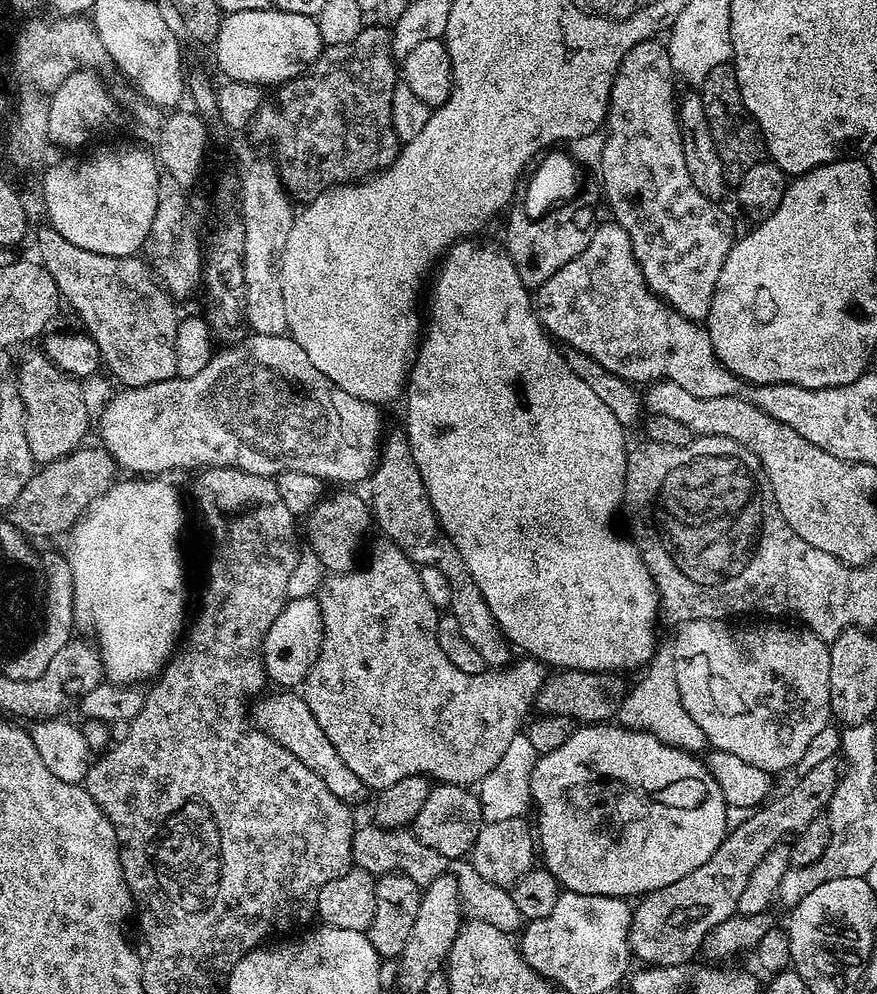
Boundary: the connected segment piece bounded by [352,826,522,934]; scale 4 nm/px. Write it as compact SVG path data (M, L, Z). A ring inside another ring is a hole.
M375 826L357 827L352 833L352 863L377 878L390 871L401 872L403 876L421 886L445 875L449 871L448 866L452 866L450 872L458 882L462 912L468 920L490 922L490 926L498 926L498 930L509 934L521 931L522 918L518 914L518 906L514 906L514 898L509 889L498 886L494 882L486 882L486 878L482 878L482 874L478 874L478 870L474 870L474 866L467 859L453 859L450 864L448 858L440 856L437 850L423 845L411 831Z

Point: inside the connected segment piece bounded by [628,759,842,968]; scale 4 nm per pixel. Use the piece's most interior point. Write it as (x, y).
(669, 926)

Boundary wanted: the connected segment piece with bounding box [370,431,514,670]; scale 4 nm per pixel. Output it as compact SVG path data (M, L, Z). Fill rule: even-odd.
M389 431L385 435L380 459L372 469L371 484L370 507L374 513L375 527L380 527L388 535L385 537L391 543L397 544L417 565L442 570L442 575L445 576L446 582L450 582L452 591L447 611L458 620L467 641L478 650L489 669L499 670L505 667L513 659L513 645L498 626L490 606L486 606L482 590L478 590L474 578L470 578L470 570L466 570L462 554L458 554L454 542L450 542L450 538L442 530L434 514L430 494L426 494L422 474L418 474L418 466L408 445L408 437L403 431Z

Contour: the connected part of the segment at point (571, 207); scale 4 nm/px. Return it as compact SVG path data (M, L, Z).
M562 203L536 219L520 210L509 218L506 251L514 262L514 270L518 270L518 278L522 278L529 290L543 286L547 280L554 278L554 274L558 274L558 270L562 270L562 266L566 266L566 262L578 258L578 254L586 250L594 227L592 208L588 204L576 203Z

